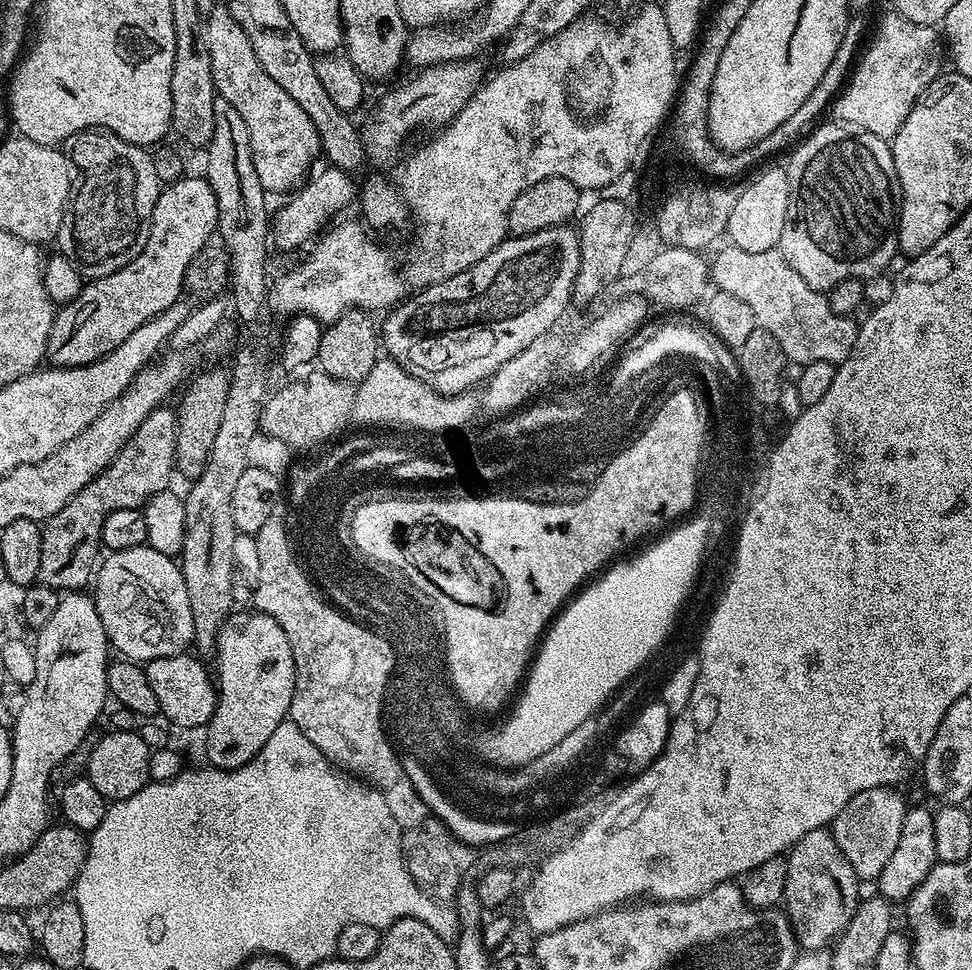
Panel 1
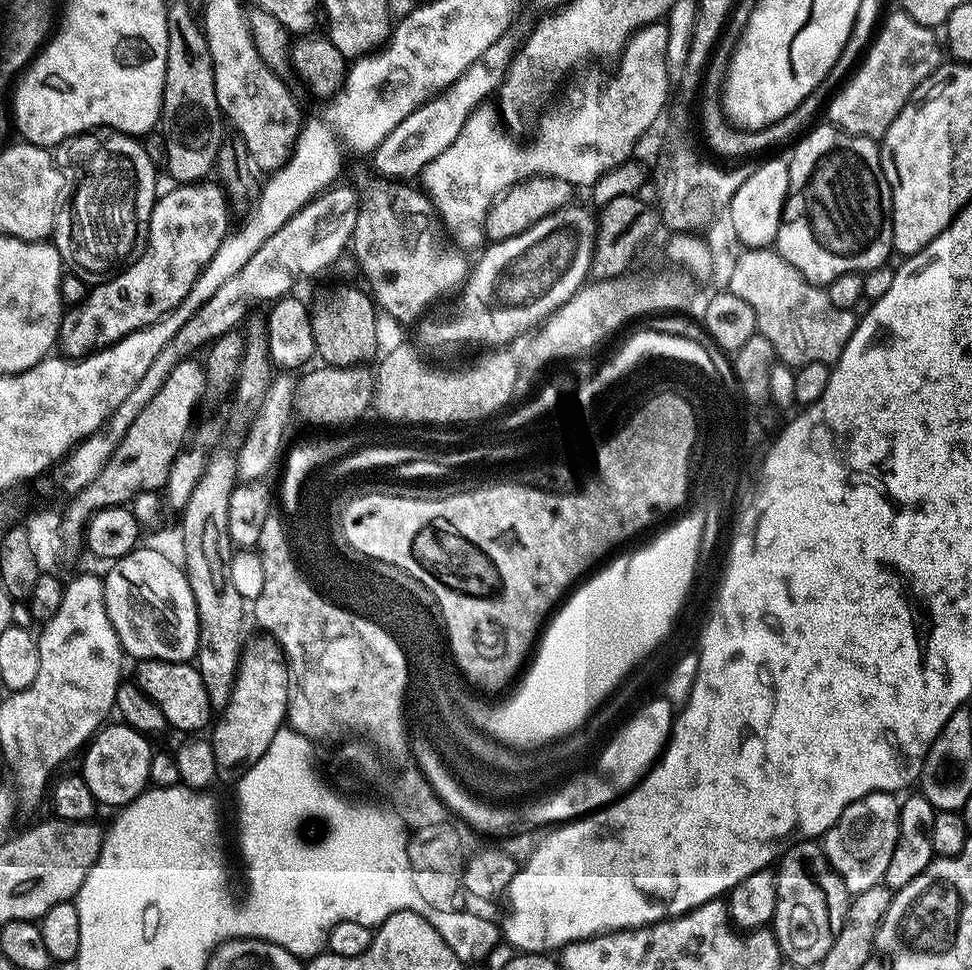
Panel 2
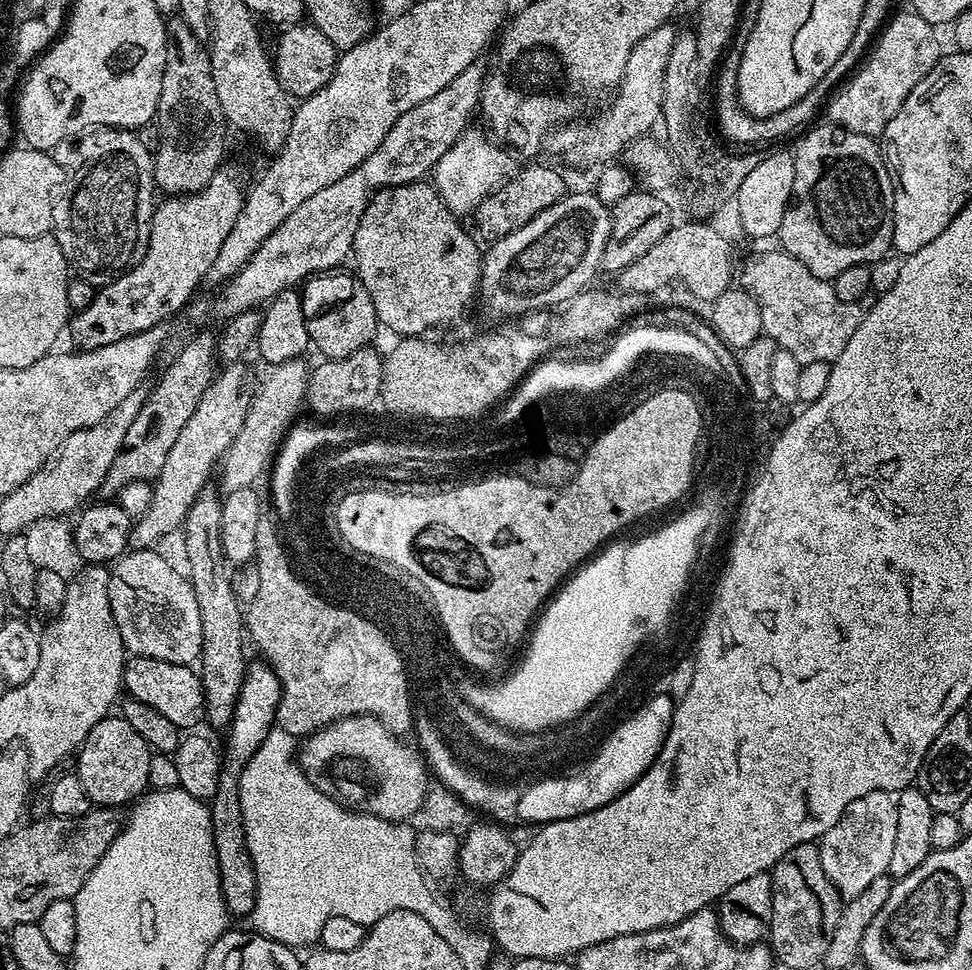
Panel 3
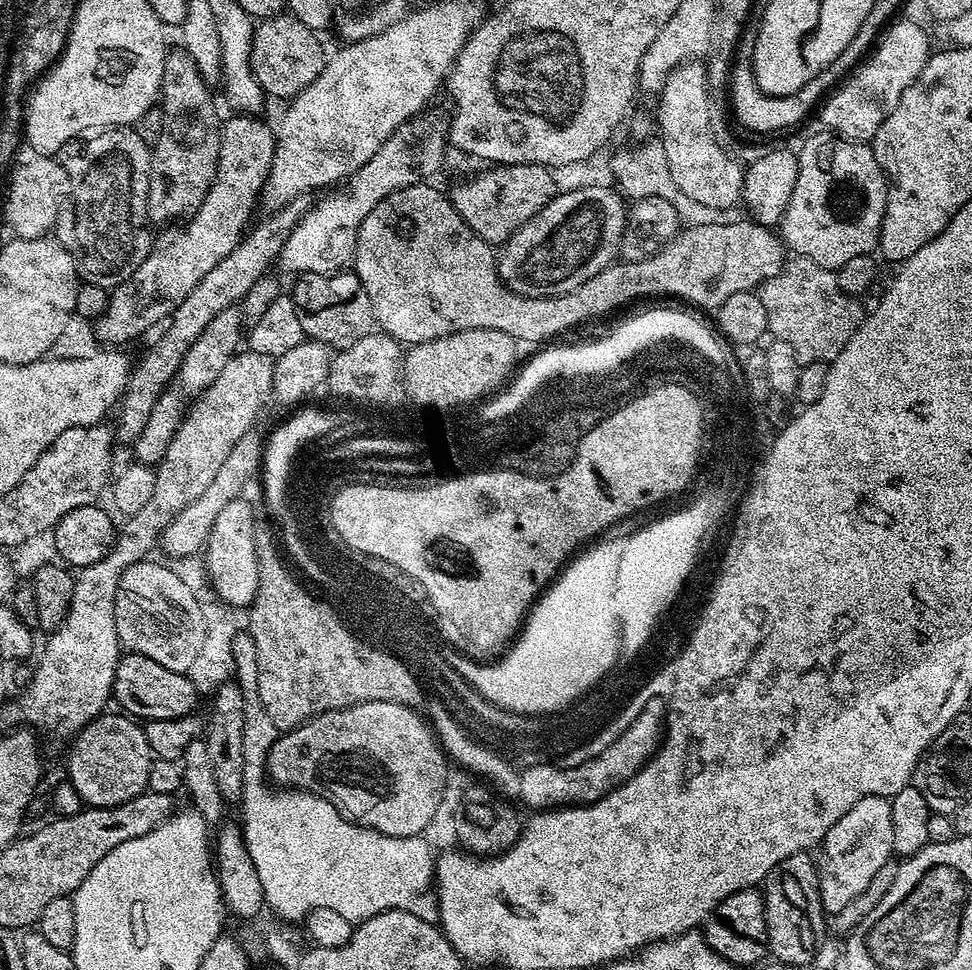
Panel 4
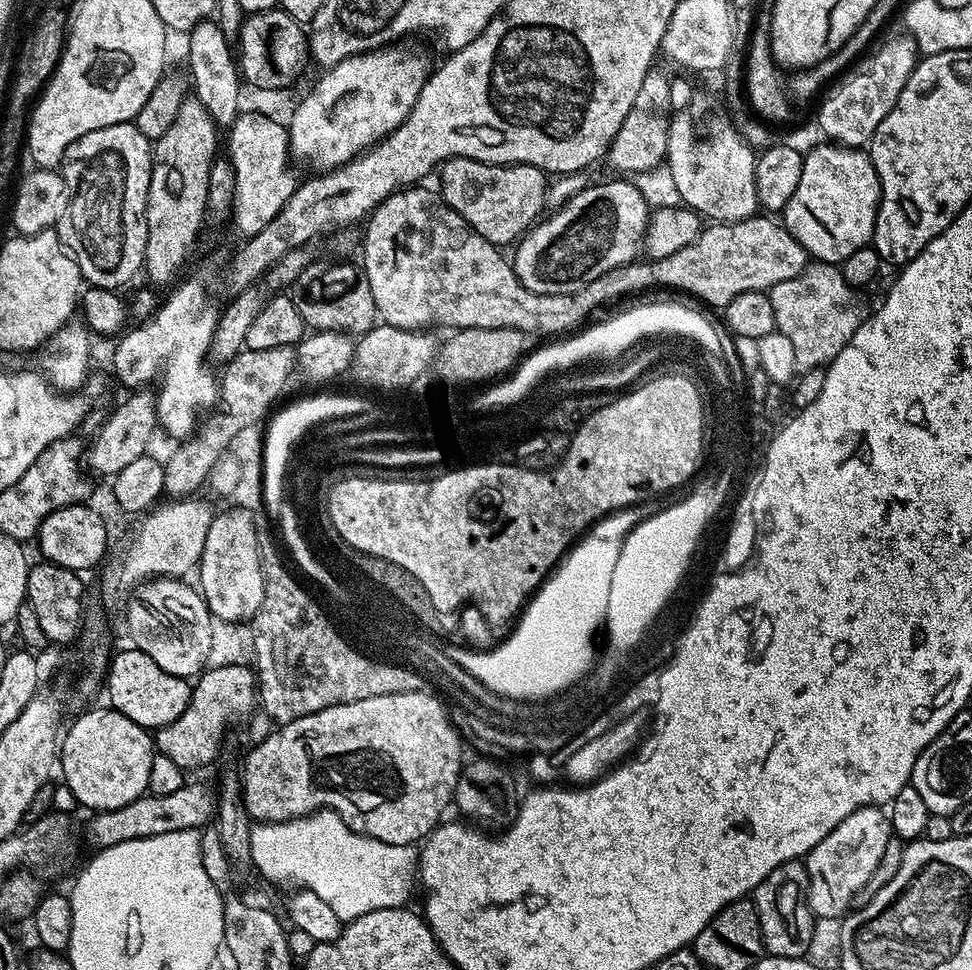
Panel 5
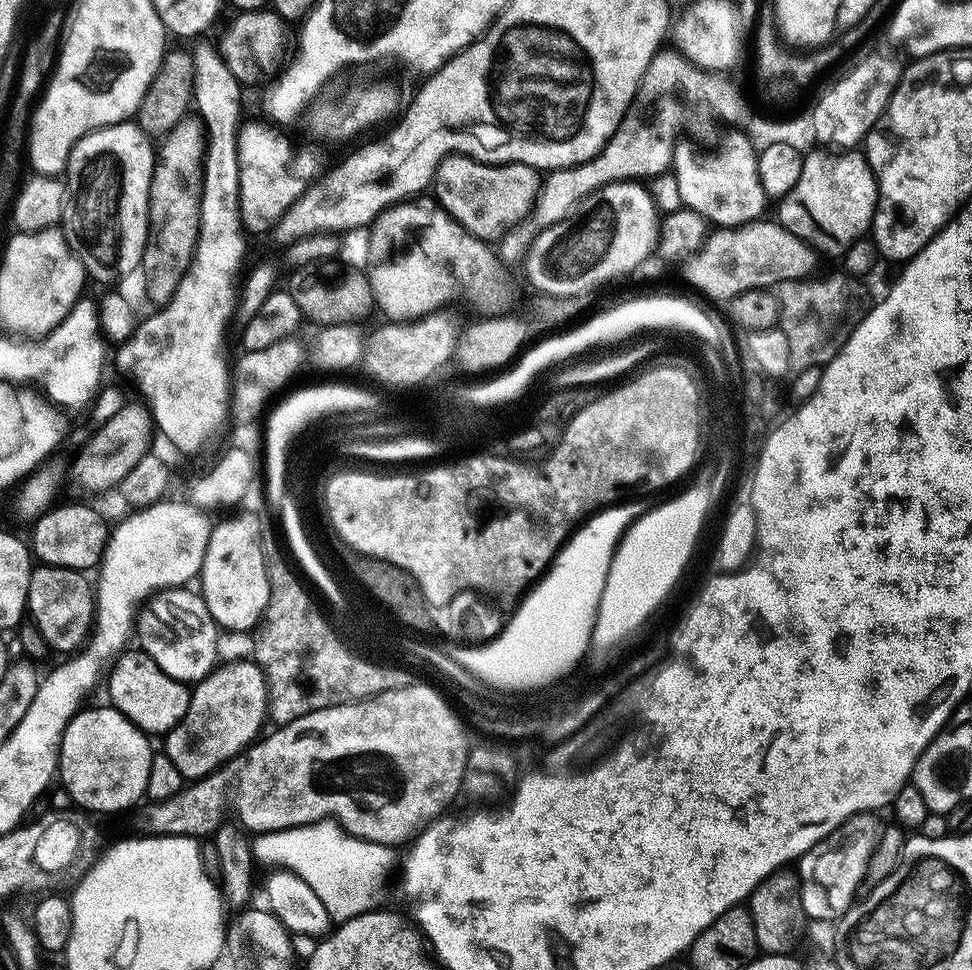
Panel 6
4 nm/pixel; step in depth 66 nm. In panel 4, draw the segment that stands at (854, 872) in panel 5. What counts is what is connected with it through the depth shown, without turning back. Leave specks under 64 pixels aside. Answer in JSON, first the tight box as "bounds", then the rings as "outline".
{"bounds":[818,796,894,914],"outline":[[[886,796],[862,798],[854,802],[854,806],[850,806],[850,810],[846,810],[846,814],[842,814],[842,818],[838,818],[838,822],[834,822],[834,826],[830,826],[824,835],[818,848],[818,867],[822,873],[820,897],[825,913],[838,914],[846,902],[854,902],[854,898],[858,898],[858,894],[870,886],[874,874],[878,874],[878,870],[882,870],[882,866],[893,859],[894,825],[890,819],[891,805],[891,799]]]}

